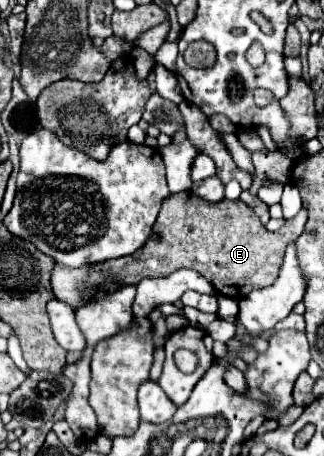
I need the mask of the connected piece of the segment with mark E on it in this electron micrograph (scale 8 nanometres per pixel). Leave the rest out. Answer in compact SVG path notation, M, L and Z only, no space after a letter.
M182 191L164 201L144 247L134 255L98 263L90 275L90 291L98 291L98 283L106 277L114 279L118 285L138 285L146 277L162 277L186 267L214 283L214 289L220 291L220 295L242 299L250 291L270 287L278 279L286 245L300 237L306 223L306 209L302 209L294 219L286 220L278 231L270 232L240 199L208 203L190 191Z

